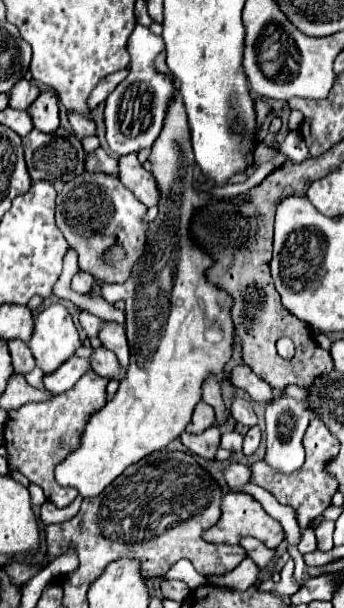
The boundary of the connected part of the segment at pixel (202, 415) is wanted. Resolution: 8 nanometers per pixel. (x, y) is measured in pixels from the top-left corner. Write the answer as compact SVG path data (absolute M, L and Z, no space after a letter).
M200 402L200 404L194 408L194 416L192 416L186 432L200 434L202 430L206 430L208 426L214 426L214 424L216 424L214 410L210 410L210 406L206 406L206 402Z

